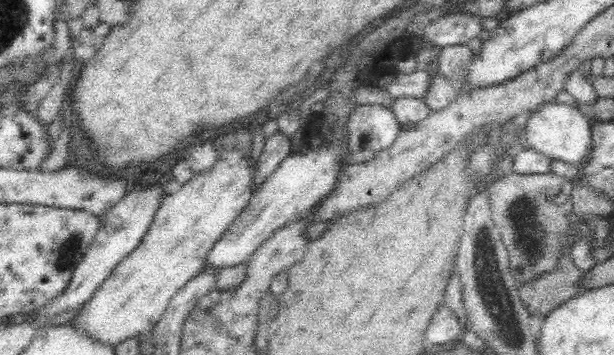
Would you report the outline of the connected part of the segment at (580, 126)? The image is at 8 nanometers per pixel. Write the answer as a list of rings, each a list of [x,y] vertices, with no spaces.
[[[554,102],[542,104],[528,120],[528,145],[537,152],[578,167],[588,163],[594,153],[594,136],[592,127],[585,115],[568,105],[557,105]]]

